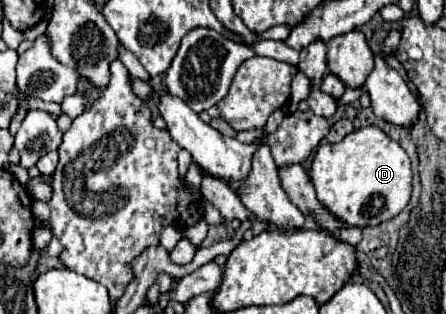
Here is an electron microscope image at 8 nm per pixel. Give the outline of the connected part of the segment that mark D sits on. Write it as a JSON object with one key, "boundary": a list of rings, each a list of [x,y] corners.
{"boundary":[[[376,126],[354,130],[338,144],[320,144],[310,178],[318,200],[348,226],[378,226],[398,216],[412,196],[412,170],[404,148]]]}

